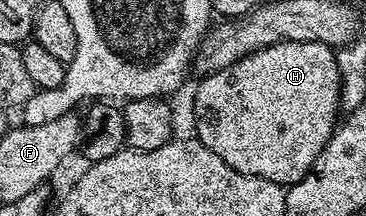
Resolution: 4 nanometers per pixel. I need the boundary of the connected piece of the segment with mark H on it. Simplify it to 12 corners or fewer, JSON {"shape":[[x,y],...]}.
{"shape":[[273,43],[204,74],[194,134],[301,181],[341,115],[335,51]]}

